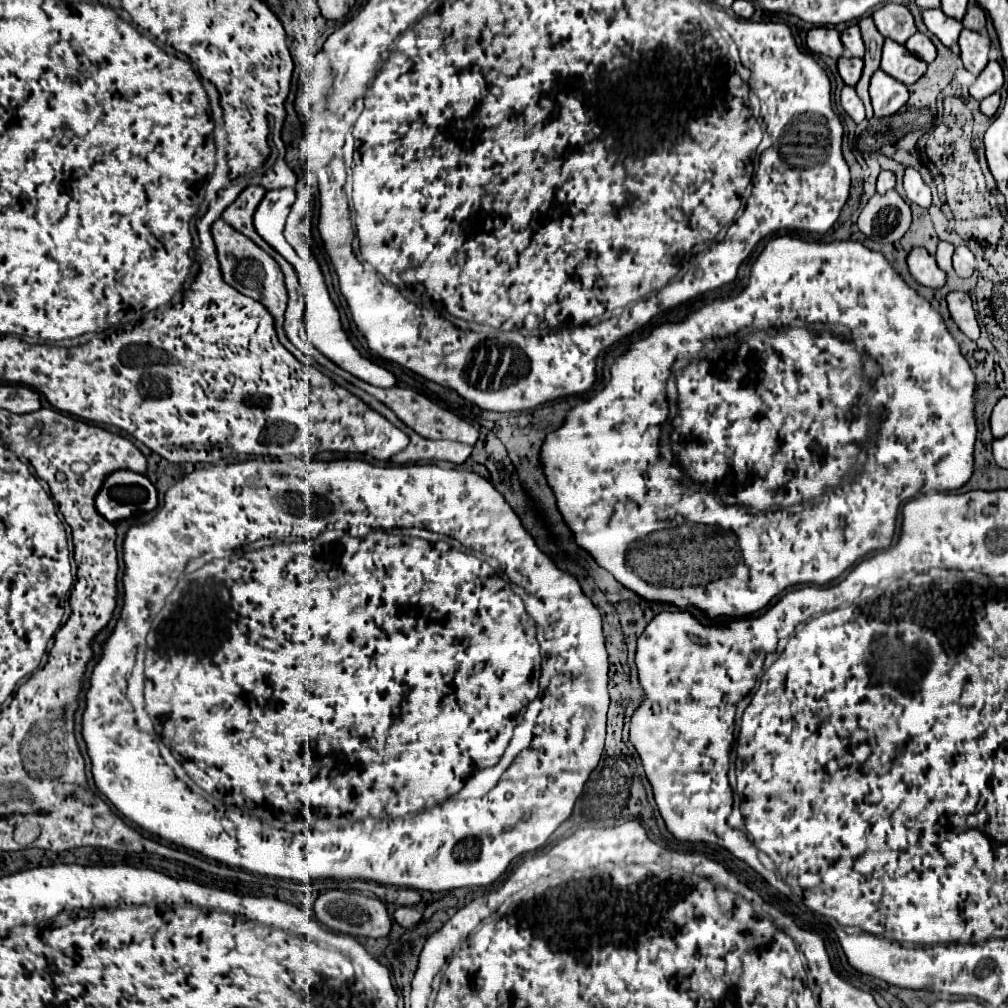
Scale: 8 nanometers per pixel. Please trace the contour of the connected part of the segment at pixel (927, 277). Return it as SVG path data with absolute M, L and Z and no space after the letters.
M912 247L906 257L910 275L926 287L942 287L946 281L946 273L938 269L936 259L924 247Z

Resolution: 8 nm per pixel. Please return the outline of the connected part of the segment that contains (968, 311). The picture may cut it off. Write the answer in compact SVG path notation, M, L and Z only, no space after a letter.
M952 291L952 293L948 293L946 301L948 301L950 315L952 315L954 323L960 327L960 331L968 339L976 341L980 337L980 327L978 327L978 321L976 321L976 313L972 309L970 295L962 293L962 291Z

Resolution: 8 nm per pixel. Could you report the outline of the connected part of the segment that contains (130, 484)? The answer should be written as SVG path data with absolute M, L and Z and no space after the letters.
M128 469L110 473L96 495L96 509L112 523L150 513L156 509L156 505L156 487L150 483L150 479Z

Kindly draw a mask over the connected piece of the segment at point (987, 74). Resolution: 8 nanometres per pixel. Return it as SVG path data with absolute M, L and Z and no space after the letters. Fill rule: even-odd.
M990 61L986 65L986 69L978 75L976 83L970 87L970 95L978 101L982 101L984 97L996 93L1004 83L1004 71L1002 65L998 61Z

